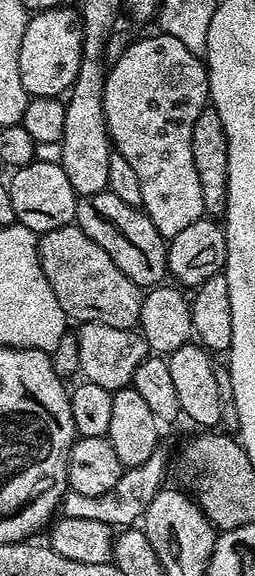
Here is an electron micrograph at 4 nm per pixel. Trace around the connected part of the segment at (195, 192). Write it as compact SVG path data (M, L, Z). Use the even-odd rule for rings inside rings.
M155 33L156 35L148 35L145 39L140 39L137 43L132 43L120 56L116 59L116 64L108 67L108 76L106 77L106 85L104 86L104 113L106 115L106 125L108 126L108 135L112 138L112 145L115 154L126 157L128 162L134 169L134 173L138 176L138 182L142 188L142 209L150 217L150 221L154 221L154 229L158 229L158 233L162 233L162 237L166 241L178 237L178 233L182 233L182 229L186 229L189 225L194 225L194 221L205 218L206 212L202 205L202 185L198 185L198 169L194 169L194 153L190 153L190 137L194 133L194 121L198 121L198 113L202 113L204 107L209 106L210 96L208 93L208 68L205 60L199 55L190 53L190 49L186 49L186 45L182 45L182 41L178 41L176 37L170 37L163 33Z

